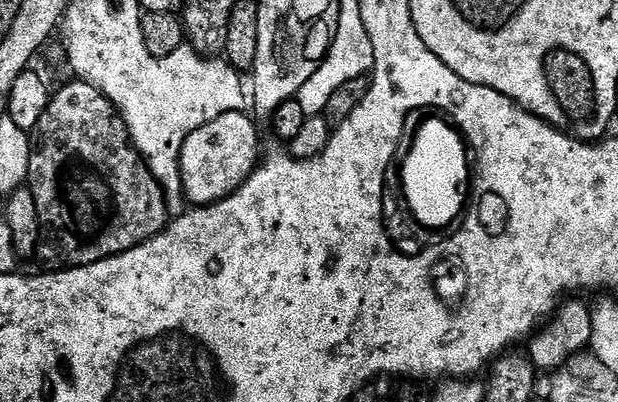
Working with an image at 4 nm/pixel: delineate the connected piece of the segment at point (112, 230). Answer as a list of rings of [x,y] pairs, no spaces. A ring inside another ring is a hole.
[[[71,80],[71,85],[66,85],[62,90],[55,92],[50,98],[48,107],[44,107],[44,115],[40,115],[40,123],[32,130],[32,148],[30,151],[30,175],[28,187],[36,199],[36,211],[40,215],[42,224],[42,239],[38,247],[37,256],[47,261],[47,266],[59,269],[75,269],[92,263],[100,263],[109,257],[120,255],[148,239],[152,239],[157,233],[161,233],[168,224],[170,212],[166,206],[166,193],[162,185],[156,183],[152,171],[146,166],[144,158],[138,154],[138,148],[130,140],[130,132],[119,115],[118,109],[113,101],[106,98],[106,94],[92,87],[87,81]]]

